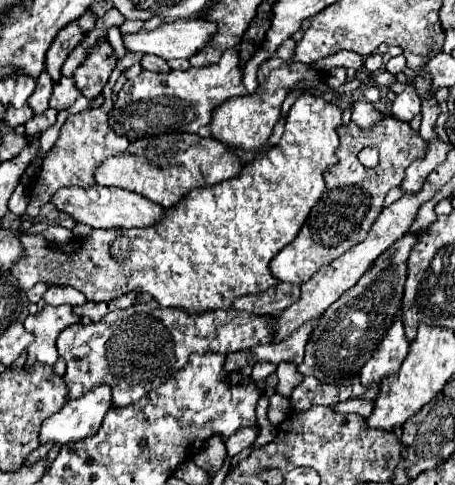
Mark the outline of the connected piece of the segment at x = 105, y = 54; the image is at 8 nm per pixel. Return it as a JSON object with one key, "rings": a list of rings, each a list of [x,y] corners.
{"rings":[[[100,39],[100,43],[94,45],[94,51],[90,51],[90,57],[86,57],[82,67],[78,67],[78,71],[74,73],[80,93],[88,99],[96,99],[102,93],[110,73],[114,71],[116,61],[118,57],[110,41]]]}

